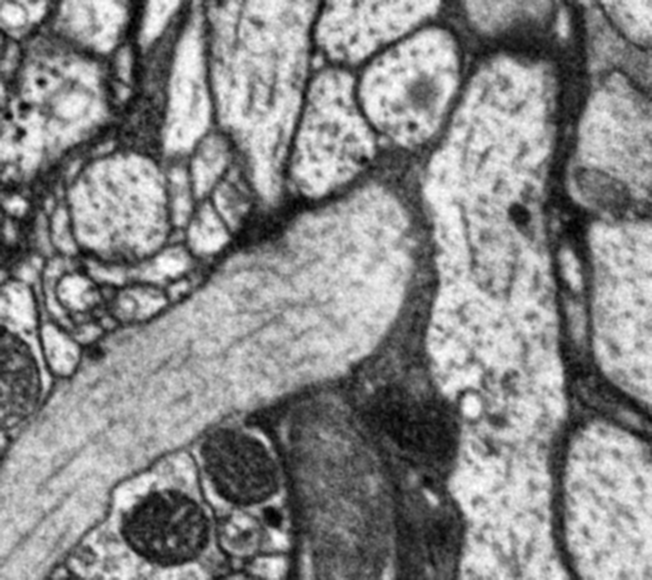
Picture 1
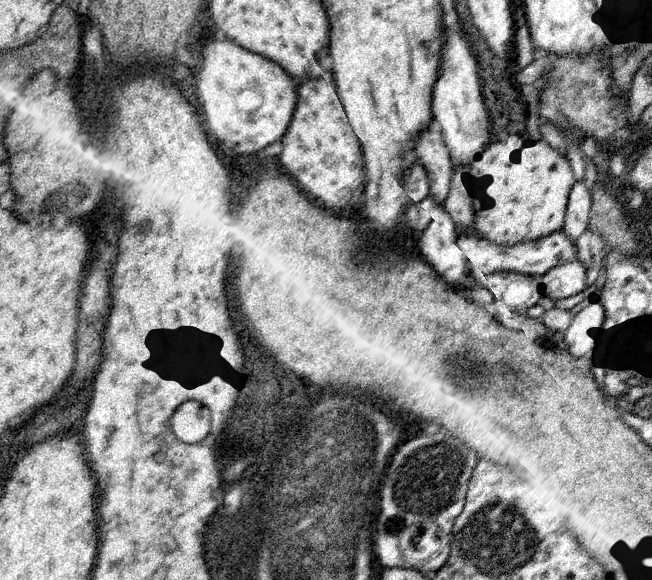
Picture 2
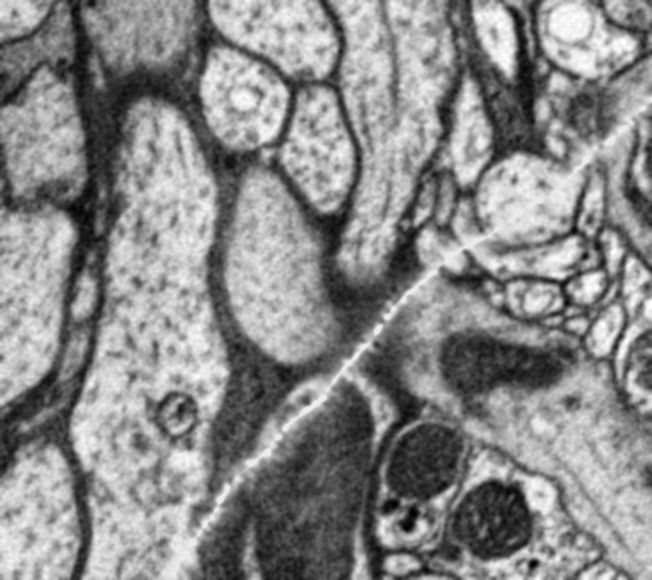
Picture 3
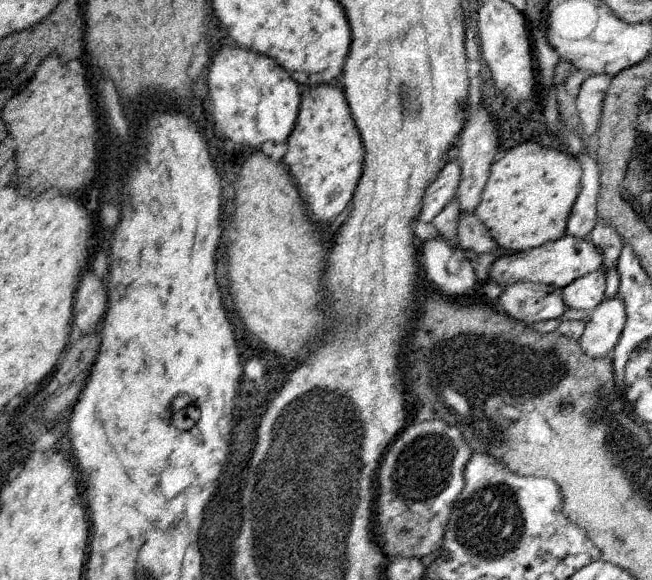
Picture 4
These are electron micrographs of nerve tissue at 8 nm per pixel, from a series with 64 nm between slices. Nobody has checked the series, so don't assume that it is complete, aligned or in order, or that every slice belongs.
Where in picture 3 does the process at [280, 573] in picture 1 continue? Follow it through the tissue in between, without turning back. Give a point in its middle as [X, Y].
[397, 567]

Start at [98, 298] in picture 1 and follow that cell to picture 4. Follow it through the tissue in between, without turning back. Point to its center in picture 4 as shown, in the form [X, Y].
[587, 293]

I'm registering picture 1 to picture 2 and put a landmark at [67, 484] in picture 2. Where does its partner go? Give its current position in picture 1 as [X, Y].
[595, 472]

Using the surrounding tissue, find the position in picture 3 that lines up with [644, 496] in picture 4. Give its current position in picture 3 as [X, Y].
[649, 492]

